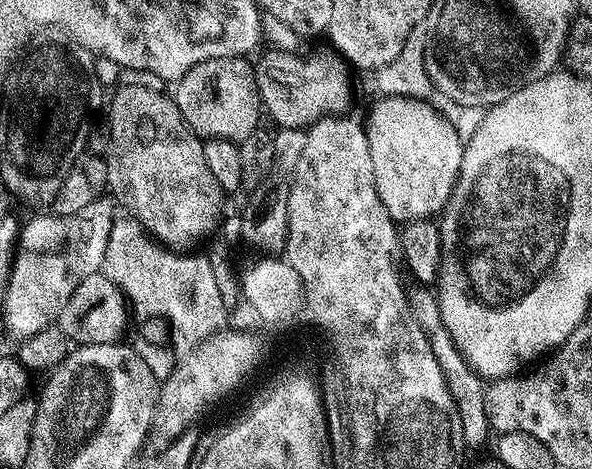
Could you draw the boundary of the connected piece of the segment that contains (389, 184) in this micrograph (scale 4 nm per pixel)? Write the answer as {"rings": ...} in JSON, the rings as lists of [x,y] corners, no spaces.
{"rings":[[[387,95],[379,98],[377,101],[379,103],[371,109],[370,116],[364,119],[364,130],[368,143],[368,153],[372,155],[372,177],[376,185],[376,193],[380,197],[380,201],[384,201],[384,209],[388,209],[388,213],[395,221],[409,221],[415,218],[437,216],[446,206],[446,201],[452,193],[454,182],[460,171],[460,161],[462,160],[462,149],[464,146],[463,139],[457,135],[456,129],[443,117],[437,106],[431,105],[429,102],[420,99],[409,99],[408,97],[398,97],[396,95]]]}

